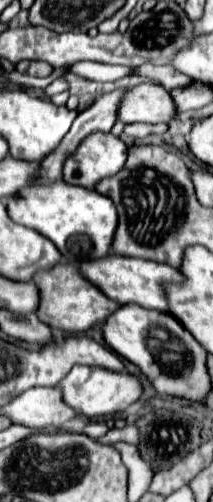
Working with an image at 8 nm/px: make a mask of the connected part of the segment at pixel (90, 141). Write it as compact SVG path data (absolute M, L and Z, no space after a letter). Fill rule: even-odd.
M93 132L81 140L77 150L63 162L63 180L67 184L93 188L97 180L113 176L125 164L127 144L111 132Z

